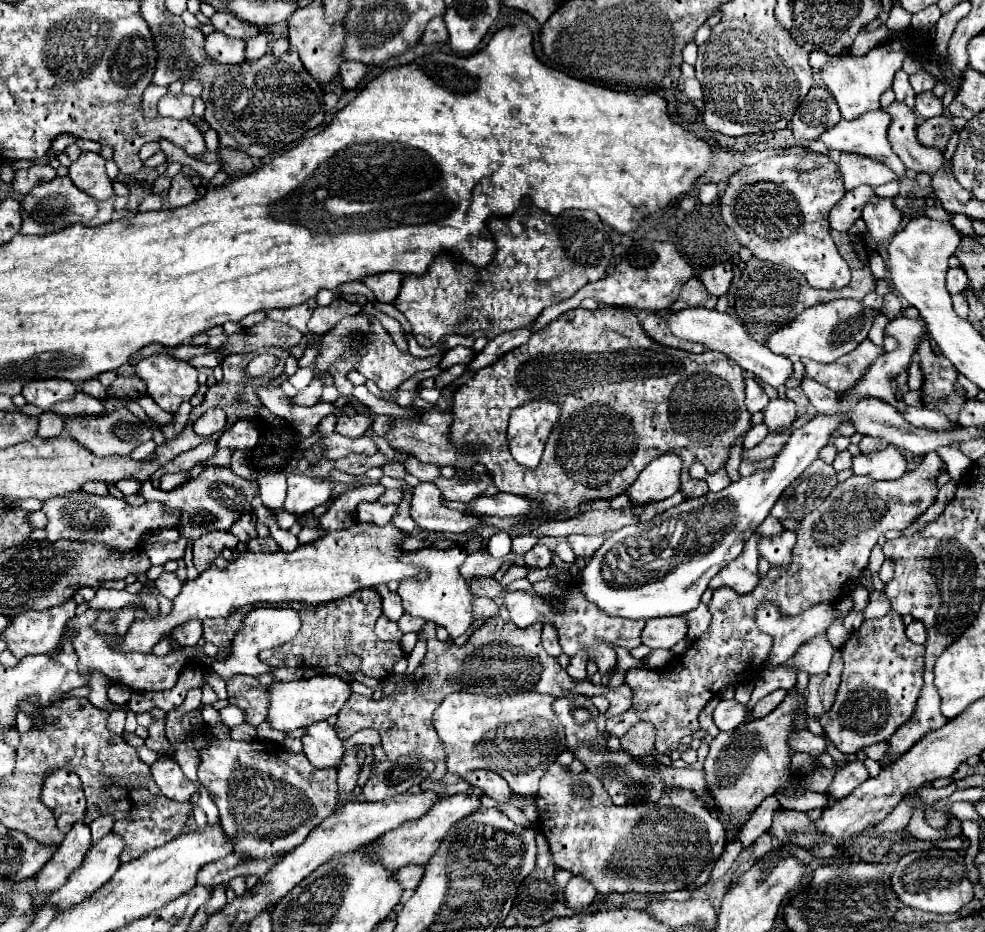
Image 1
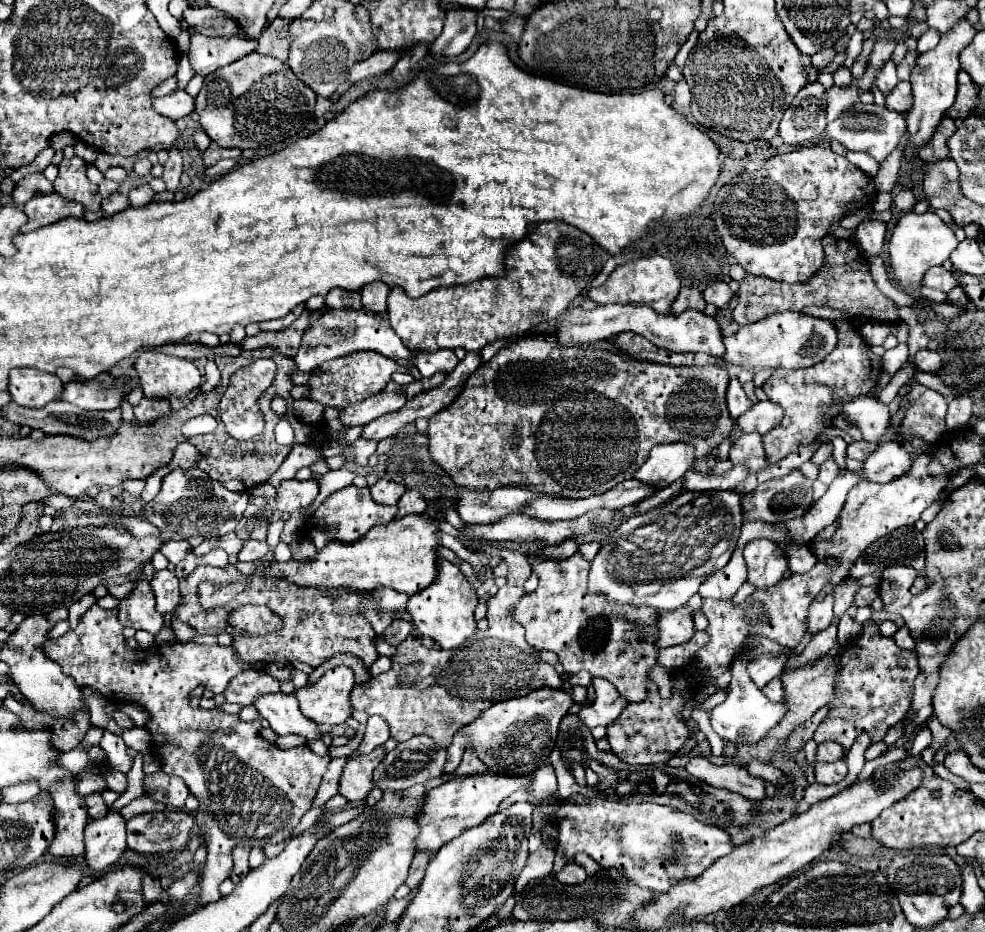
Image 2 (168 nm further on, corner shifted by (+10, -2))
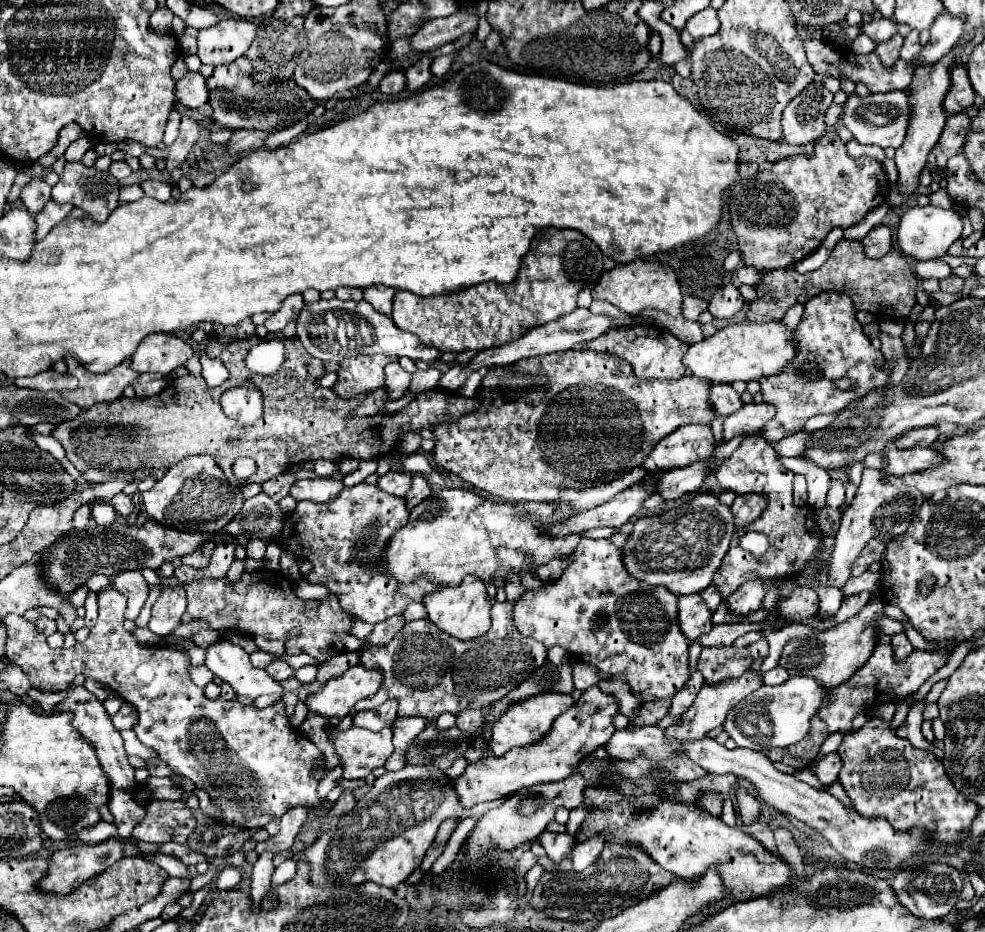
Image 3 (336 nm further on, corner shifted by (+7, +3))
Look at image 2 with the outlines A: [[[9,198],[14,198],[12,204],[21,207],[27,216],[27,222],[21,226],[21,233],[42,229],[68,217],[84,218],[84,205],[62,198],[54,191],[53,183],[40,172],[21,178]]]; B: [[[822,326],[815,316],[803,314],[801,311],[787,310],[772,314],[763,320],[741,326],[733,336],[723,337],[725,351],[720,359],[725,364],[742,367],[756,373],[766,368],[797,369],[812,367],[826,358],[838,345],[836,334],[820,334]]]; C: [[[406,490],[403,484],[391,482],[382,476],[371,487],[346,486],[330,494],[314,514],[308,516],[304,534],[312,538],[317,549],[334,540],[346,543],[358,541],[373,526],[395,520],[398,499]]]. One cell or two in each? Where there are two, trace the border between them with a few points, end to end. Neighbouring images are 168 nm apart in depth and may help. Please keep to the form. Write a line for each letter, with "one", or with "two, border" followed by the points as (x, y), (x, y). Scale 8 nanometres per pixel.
A: two, border (53, 191), (37, 193), (22, 207)
B: one
C: two, border (369, 487), (369, 493), (376, 501), (383, 504), (396, 505)

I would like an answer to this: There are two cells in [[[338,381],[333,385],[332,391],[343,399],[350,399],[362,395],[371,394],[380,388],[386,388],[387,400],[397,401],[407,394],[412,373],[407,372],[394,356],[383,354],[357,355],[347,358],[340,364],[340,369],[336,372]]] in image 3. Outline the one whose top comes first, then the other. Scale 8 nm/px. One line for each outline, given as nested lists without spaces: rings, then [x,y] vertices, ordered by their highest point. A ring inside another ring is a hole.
[[[383,354],[357,355],[347,358],[340,364],[340,369],[336,372],[338,381],[333,385],[332,391],[343,399],[350,399],[362,395],[371,394],[380,388],[386,388],[386,372],[384,372],[387,364],[398,361],[397,357],[385,356]]]
[[[398,361],[387,364],[384,372],[386,372],[387,400],[397,401],[407,394],[410,381],[412,381],[412,373],[403,369]]]

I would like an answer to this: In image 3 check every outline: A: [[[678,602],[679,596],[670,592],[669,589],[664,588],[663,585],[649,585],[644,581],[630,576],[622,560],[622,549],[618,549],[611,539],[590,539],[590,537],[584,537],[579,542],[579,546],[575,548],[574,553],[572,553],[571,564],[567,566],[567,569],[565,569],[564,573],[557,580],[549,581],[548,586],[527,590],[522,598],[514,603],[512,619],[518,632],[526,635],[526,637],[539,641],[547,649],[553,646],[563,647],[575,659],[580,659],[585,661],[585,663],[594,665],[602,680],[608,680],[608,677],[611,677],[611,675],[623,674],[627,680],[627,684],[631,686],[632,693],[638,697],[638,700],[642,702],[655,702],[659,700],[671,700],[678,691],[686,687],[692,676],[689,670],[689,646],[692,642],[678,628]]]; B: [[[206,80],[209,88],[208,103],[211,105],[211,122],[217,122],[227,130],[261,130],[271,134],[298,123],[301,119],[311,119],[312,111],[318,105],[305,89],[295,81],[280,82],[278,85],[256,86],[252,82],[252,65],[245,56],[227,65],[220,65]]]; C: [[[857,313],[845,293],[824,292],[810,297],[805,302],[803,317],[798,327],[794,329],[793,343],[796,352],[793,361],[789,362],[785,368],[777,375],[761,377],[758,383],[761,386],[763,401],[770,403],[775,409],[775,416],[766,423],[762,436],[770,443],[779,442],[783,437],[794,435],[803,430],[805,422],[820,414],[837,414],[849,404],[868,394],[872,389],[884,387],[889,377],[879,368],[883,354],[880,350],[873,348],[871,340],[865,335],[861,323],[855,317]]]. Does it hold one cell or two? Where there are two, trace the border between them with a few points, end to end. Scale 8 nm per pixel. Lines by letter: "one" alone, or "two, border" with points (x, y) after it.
A: one
B: one
C: one

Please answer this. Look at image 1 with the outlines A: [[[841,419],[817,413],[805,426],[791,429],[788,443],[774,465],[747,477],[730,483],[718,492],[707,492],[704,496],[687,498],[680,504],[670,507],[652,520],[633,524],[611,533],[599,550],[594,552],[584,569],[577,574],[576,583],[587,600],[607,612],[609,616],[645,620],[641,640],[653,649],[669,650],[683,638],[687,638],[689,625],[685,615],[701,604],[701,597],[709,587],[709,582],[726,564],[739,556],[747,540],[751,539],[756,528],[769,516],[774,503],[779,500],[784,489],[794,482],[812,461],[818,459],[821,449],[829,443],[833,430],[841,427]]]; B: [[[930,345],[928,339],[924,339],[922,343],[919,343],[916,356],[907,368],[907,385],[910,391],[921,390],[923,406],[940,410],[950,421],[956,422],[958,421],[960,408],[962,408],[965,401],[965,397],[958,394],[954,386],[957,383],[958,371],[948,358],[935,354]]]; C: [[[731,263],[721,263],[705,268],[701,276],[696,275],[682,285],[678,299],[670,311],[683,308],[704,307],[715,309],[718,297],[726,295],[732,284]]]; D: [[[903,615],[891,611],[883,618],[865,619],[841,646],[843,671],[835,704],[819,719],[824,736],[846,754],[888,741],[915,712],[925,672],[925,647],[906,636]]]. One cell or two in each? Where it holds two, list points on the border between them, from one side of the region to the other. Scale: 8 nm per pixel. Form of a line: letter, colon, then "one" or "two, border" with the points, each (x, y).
A: two, border (684, 615), (661, 616), (648, 618), (645, 621)
B: two, border (915, 356), (922, 373), (921, 389)
C: two, border (699, 277), (706, 292), (717, 297)
D: one

